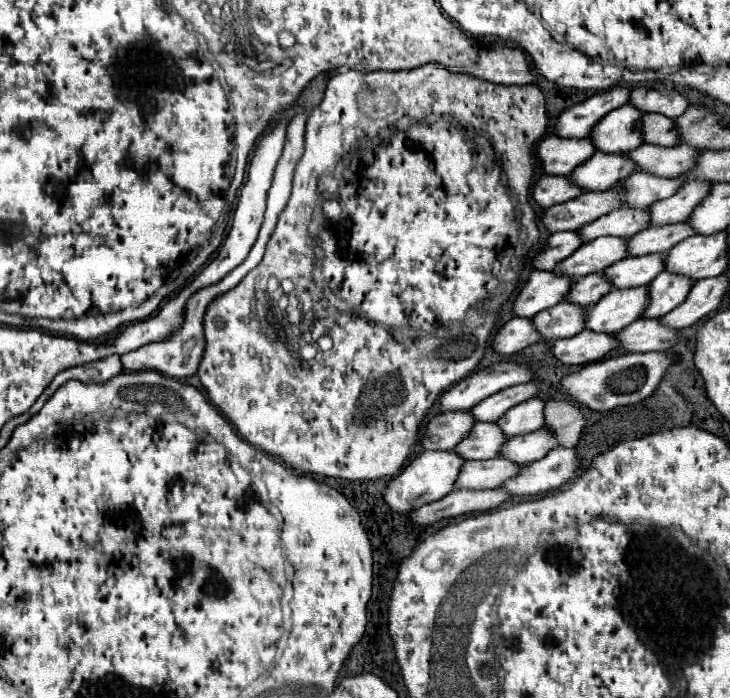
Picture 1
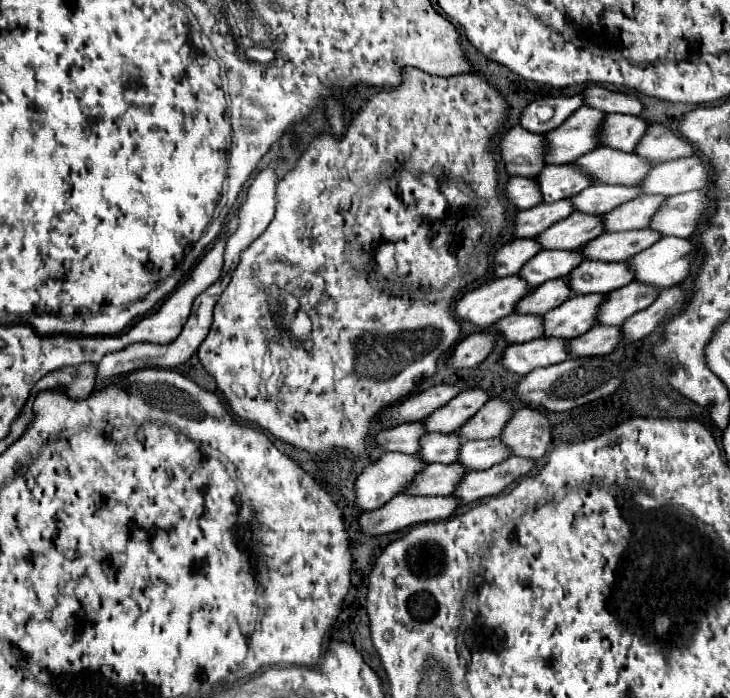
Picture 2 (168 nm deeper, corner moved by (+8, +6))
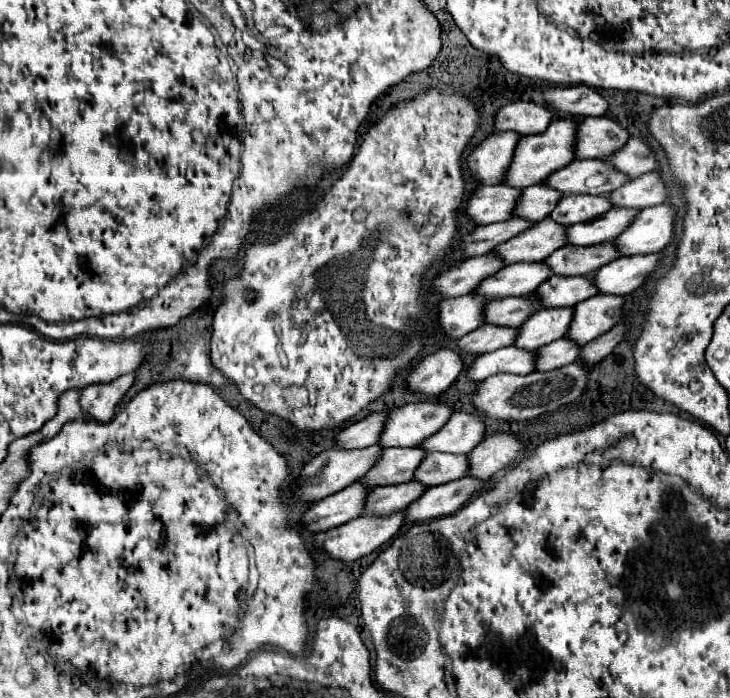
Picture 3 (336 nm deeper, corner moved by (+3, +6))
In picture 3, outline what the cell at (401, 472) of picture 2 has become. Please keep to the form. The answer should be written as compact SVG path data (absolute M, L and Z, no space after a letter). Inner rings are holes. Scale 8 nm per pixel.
M355 481L349 487L315 501L301 517L301 523L313 533L343 525L361 515L367 493L367 487L361 487L361 483Z

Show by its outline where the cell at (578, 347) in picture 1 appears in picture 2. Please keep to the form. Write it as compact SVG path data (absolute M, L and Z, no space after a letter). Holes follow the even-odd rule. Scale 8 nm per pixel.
M534 339L528 343L520 343L520 345L508 345L504 355L502 355L502 365L518 375L528 375L528 371L534 371L536 367L548 367L554 363L562 363L564 359L568 359L570 355L568 351L568 339Z

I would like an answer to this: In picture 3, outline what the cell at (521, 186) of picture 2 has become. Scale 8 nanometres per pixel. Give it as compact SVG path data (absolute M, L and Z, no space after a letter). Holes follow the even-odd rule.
M505 185L477 187L467 201L465 215L475 225L491 225L511 219L519 193L521 189L505 187Z

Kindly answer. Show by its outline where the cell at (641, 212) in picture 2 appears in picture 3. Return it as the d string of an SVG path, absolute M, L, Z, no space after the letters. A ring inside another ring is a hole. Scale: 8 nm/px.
M611 209L605 215L599 215L597 219L589 223L575 223L565 229L565 241L567 245L575 247L587 247L587 245L599 245L603 241L613 241L625 227L633 221L633 215L637 211L631 209Z

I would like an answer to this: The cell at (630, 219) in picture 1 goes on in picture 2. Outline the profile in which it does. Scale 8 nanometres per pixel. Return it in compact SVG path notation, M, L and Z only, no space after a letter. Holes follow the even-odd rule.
M572 213L570 217L558 221L542 235L536 235L542 249L578 249L590 239L596 239L604 233L600 227L600 215L584 215Z

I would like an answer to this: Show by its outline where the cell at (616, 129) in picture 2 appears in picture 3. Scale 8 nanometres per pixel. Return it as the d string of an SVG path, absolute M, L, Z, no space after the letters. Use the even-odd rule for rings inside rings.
M585 117L577 125L575 159L605 159L619 151L629 133L607 117Z

